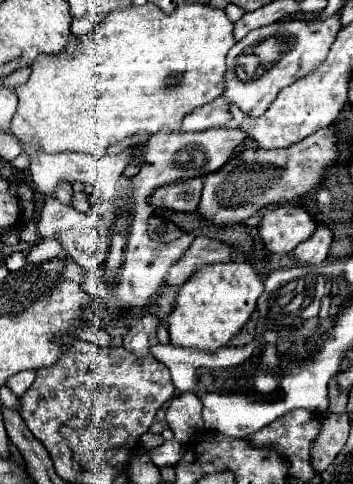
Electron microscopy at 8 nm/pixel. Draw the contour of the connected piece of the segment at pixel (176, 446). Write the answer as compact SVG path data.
M171 439L171 441L165 441L163 445L157 445L155 449L149 449L147 455L157 467L177 465L181 461L181 457L183 457L183 445L179 441L175 441L175 439Z

